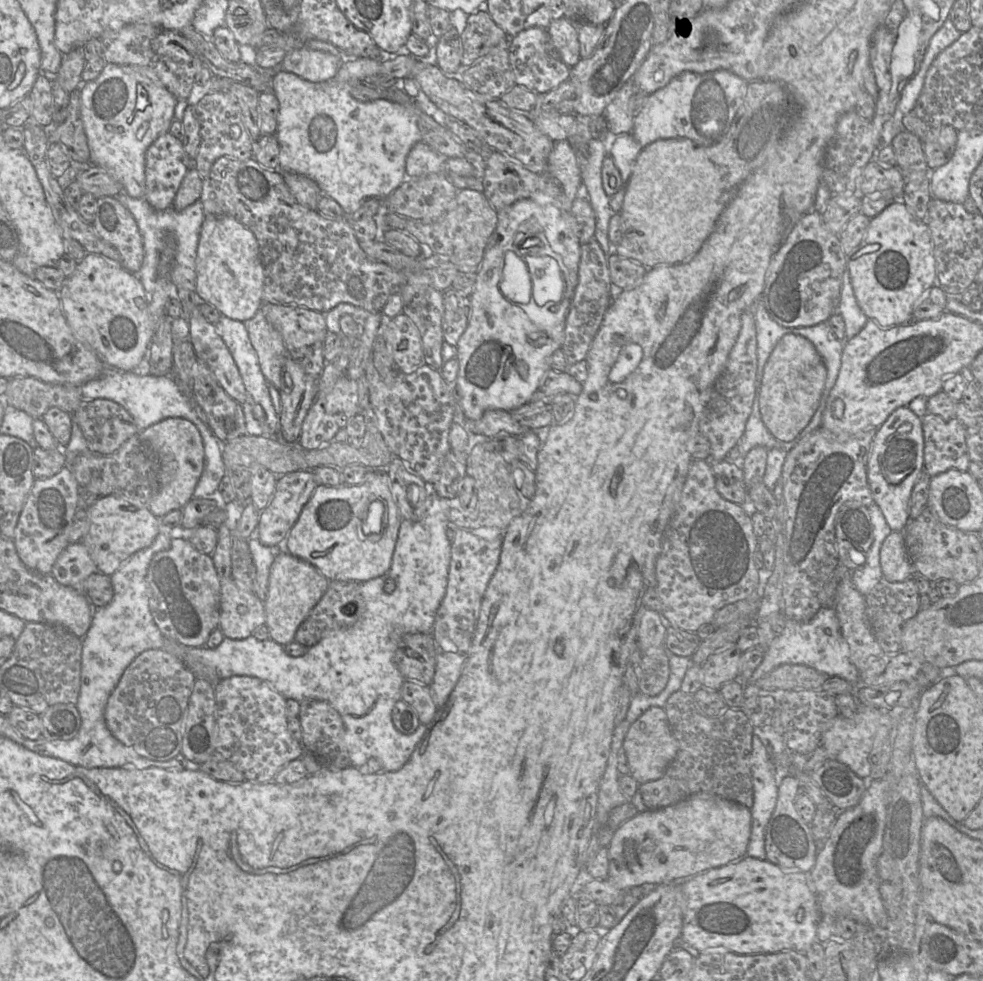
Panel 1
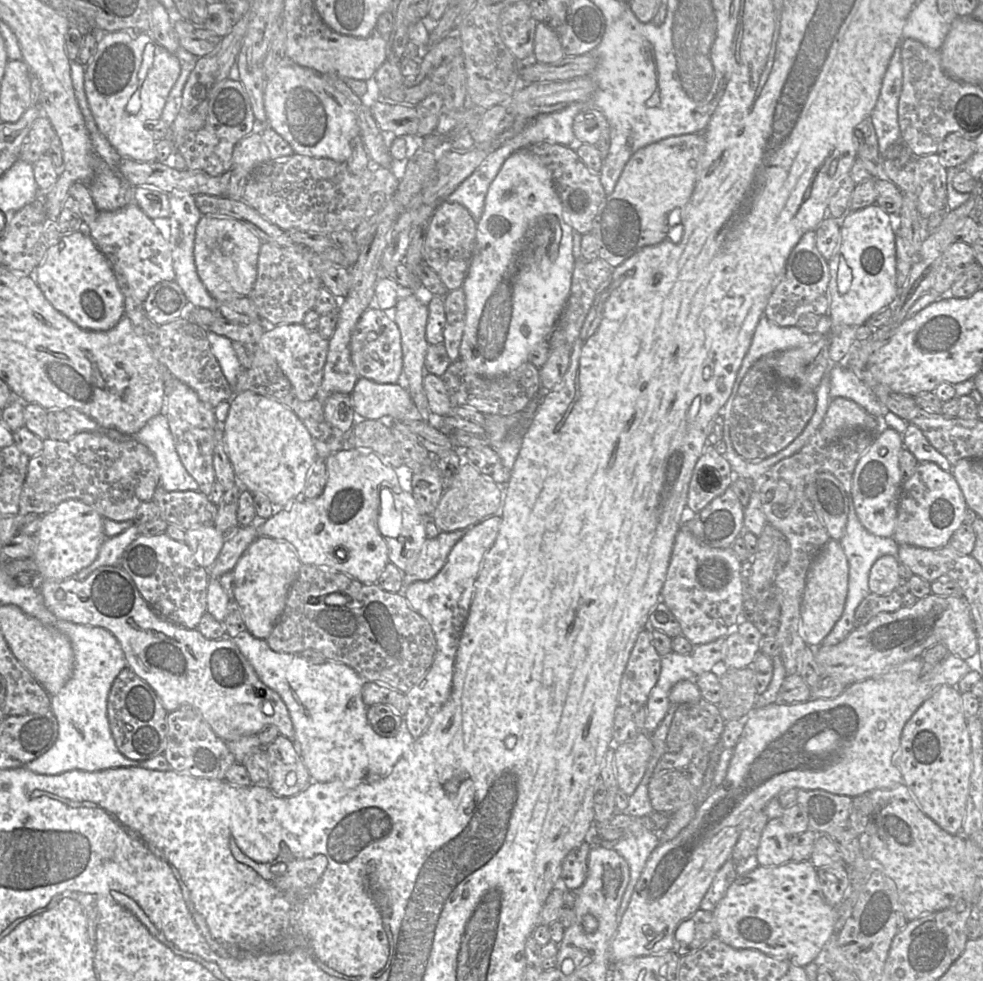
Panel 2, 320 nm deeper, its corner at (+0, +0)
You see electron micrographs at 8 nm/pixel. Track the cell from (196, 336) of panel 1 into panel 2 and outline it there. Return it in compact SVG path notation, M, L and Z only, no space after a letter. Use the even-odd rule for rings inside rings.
M137 203L115 211L98 211L95 220L87 227L87 233L107 258L119 288L128 288L136 302L143 303L156 284L174 281L170 244Z

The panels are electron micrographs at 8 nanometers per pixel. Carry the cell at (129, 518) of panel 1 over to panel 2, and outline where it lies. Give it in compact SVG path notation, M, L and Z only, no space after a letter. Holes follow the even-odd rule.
M76 499L63 501L54 510L41 515L38 531L29 535L35 536L32 559L38 567L40 580L62 581L73 578L92 564L106 539L103 519L91 506Z

